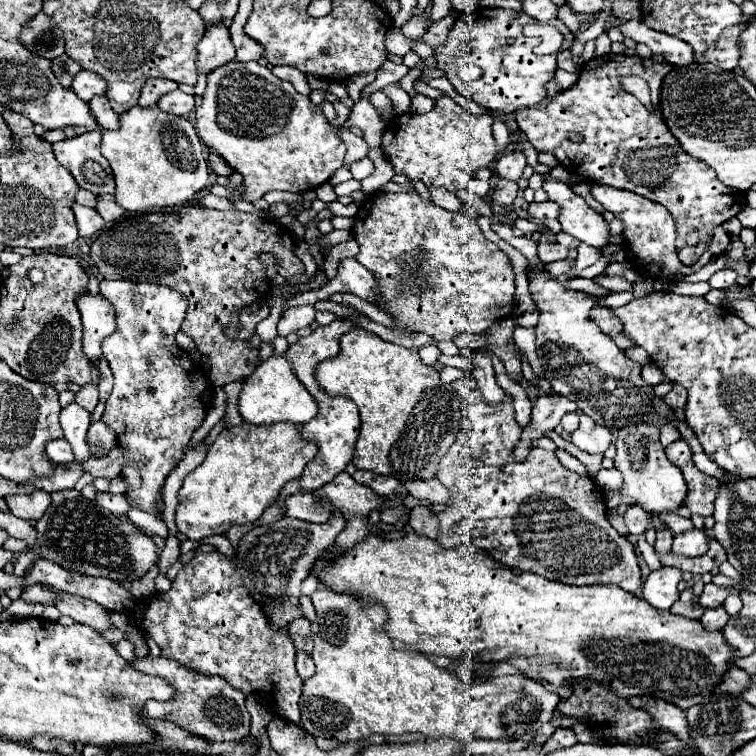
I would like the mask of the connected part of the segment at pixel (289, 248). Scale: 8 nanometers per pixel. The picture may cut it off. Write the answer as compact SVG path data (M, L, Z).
M194 205L184 217L178 217L178 213L134 213L126 215L122 221L106 227L92 243L90 257L96 263L100 275L104 279L124 279L132 283L162 283L170 285L172 289L184 293L190 301L186 319L182 323L182 329L194 343L200 353L204 353L210 361L210 381L214 387L222 387L232 381L246 379L252 375L252 371L258 365L258 351L248 347L248 341L234 341L222 333L224 325L238 327L238 313L242 307L254 303L254 301L264 301L268 299L268 281L266 281L266 271L262 263L258 261L258 253L268 251L278 257L280 267L278 273L284 277L290 275L300 275L304 273L302 261L294 255L294 243L284 243L282 229L276 221L262 219L260 215L254 213L244 213L244 211L218 211L218 209L204 209Z

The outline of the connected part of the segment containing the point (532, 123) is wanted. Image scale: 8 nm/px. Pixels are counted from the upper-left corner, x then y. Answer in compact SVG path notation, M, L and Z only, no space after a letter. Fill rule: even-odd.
M604 55L590 59L576 81L566 91L548 99L542 107L522 109L516 113L518 127L526 133L528 141L540 153L552 153L560 165L570 173L608 187L634 191L646 199L662 203L674 217L678 229L678 257L684 265L694 265L702 253L692 253L692 245L686 243L686 235L696 231L704 241L710 239L712 229L732 219L744 209L744 193L726 187L716 179L716 173L700 159L686 155L678 141L666 129L660 113L660 83L672 69L668 63L656 63L642 57ZM622 73L642 77L652 93L652 107L644 107L632 93L620 85ZM570 133L580 133L582 141L570 141Z

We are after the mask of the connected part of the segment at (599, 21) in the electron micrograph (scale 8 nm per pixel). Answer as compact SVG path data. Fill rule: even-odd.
M612 10L601 11L598 13L597 19L591 23L591 25L581 34L576 35L574 40L581 40L587 42L589 40L595 40L605 30L605 24L607 17L612 14Z

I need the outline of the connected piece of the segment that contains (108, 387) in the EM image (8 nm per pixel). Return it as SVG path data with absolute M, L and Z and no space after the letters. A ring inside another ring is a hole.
M104 357L98 363L100 373L104 375L104 379L98 383L98 391L100 391L100 401L106 401L108 395L112 393L112 371L108 369L108 361L104 361Z

